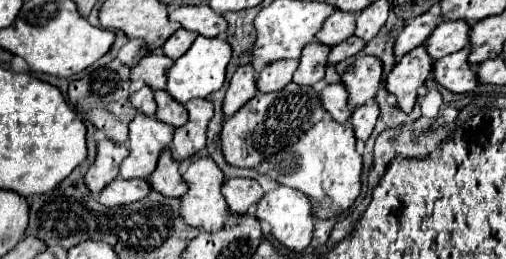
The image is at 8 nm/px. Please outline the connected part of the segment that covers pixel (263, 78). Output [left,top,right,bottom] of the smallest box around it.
[256,59,298,93]

